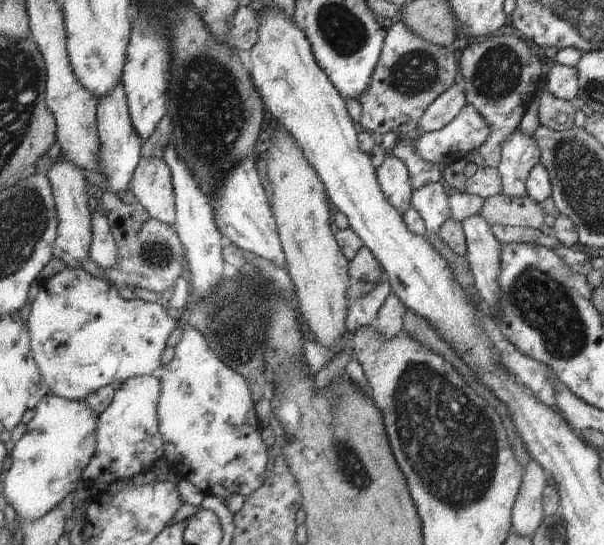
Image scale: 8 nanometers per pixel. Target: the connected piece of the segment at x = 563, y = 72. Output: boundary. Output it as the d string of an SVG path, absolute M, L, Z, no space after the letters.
M555 64L550 67L544 80L545 90L559 100L576 103L576 68Z

